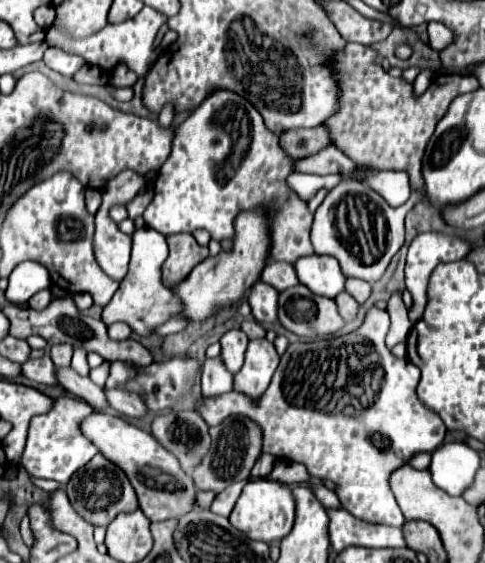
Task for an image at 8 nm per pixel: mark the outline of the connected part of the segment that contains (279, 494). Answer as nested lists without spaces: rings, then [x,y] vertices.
[[[248,480],[230,514],[230,524],[236,530],[242,530],[242,534],[246,534],[248,538],[274,542],[274,540],[282,540],[292,530],[294,510],[296,510],[296,502],[290,492],[290,486],[274,480]]]

